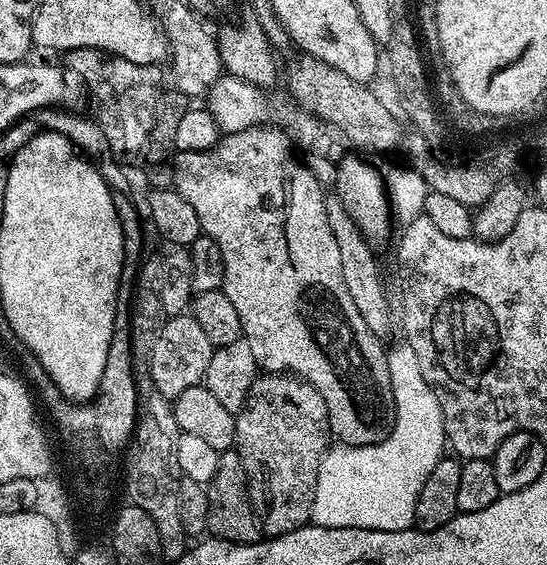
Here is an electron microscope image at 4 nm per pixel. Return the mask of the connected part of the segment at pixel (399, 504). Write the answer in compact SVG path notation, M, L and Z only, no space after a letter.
M400 345L387 352L388 368L390 369L390 385L394 393L394 409L396 410L396 420L392 423L392 429L388 435L377 443L370 445L358 445L351 447L348 443L340 443L339 445L329 446L325 451L320 468L318 469L318 485L314 489L314 509L312 510L311 522L317 527L361 527L362 529L382 529L383 531L406 531L415 524L416 506L418 505L418 493L422 493L422 484L425 483L426 477L430 477L434 465L438 465L438 461L446 451L446 436L444 433L444 418L442 417L442 405L438 405L438 397L434 393L434 389L426 381L426 377L422 377L422 365L418 365L418 356L414 353L414 349L410 349L406 345Z

